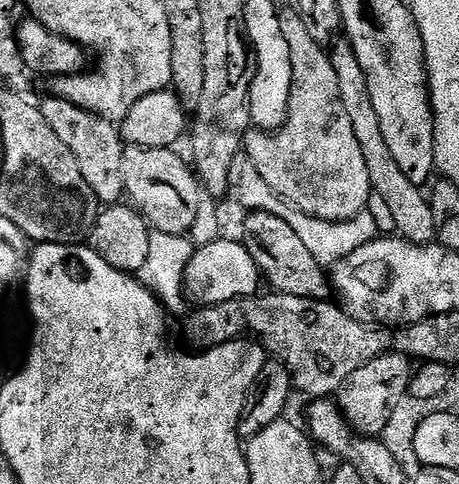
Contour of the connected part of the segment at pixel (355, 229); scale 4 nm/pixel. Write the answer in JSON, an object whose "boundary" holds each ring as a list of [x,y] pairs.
{"boundary":[[[241,161],[235,171],[234,178],[234,194],[236,190],[236,198],[240,201],[240,206],[244,212],[260,211],[269,213],[271,216],[278,216],[279,219],[286,221],[294,228],[295,235],[306,244],[307,251],[325,268],[336,266],[338,262],[350,256],[356,249],[370,244],[378,237],[374,218],[367,212],[354,216],[345,222],[327,222],[302,212],[297,206],[290,205],[276,195],[274,188],[270,188],[270,184],[266,184],[266,180],[262,180],[262,175],[258,172],[258,168],[254,168],[252,162]]]}

